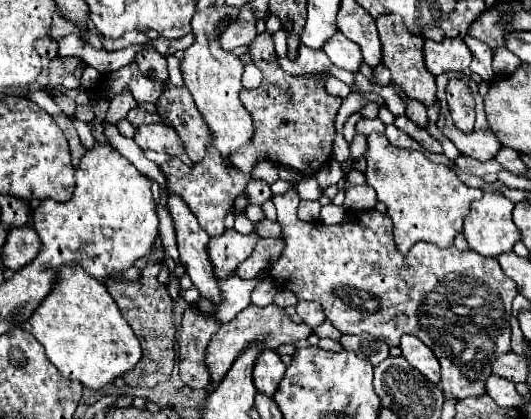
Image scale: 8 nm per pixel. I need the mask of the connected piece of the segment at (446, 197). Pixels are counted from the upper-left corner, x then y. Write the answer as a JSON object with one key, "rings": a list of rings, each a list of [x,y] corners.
{"rings":[[[383,133],[367,135],[365,161],[367,183],[377,191],[377,199],[387,205],[395,227],[395,243],[401,253],[407,253],[417,241],[429,241],[439,247],[451,245],[453,237],[463,229],[463,219],[473,199],[483,195],[481,189],[467,187],[455,171],[433,163],[421,151],[393,147]]]}

